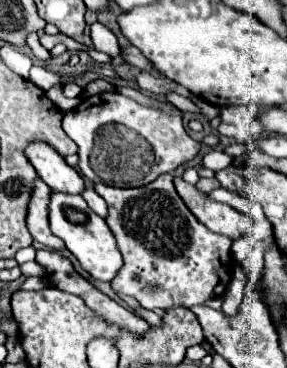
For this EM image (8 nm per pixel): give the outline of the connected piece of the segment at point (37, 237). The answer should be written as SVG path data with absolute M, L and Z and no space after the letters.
M43 180L35 182L33 196L29 202L29 214L27 214L27 228L35 242L53 248L53 250L65 250L65 244L61 244L61 238L53 236L49 228L49 192L47 184Z

